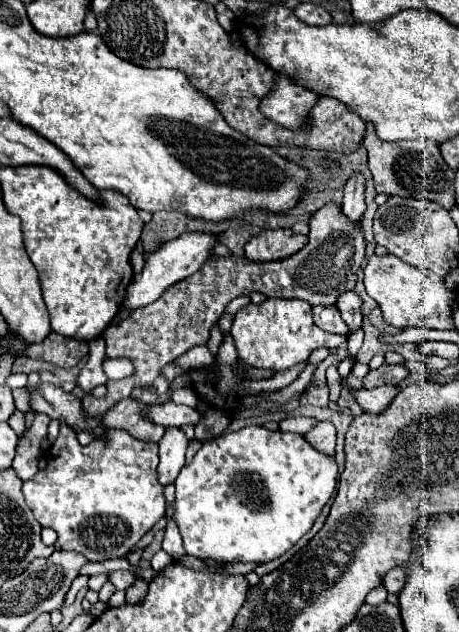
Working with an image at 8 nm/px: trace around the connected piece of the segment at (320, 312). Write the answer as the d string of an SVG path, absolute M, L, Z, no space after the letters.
M316 305L312 311L314 311L314 321L320 329L338 335L348 335L348 327L344 327L344 321L336 305Z

